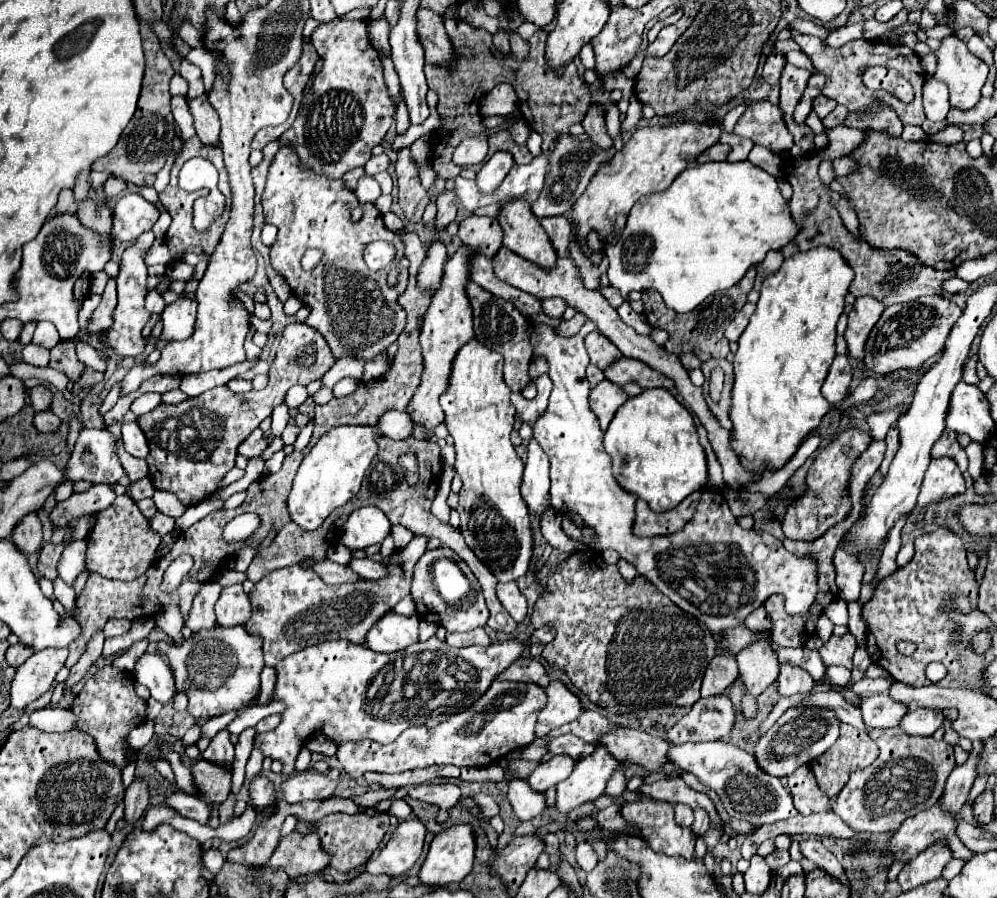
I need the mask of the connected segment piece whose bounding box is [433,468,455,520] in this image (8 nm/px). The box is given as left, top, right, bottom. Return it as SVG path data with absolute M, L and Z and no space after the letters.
M445 468L443 474L441 474L441 484L439 484L439 490L437 490L437 496L435 496L435 502L433 502L433 512L437 518L441 520L449 520L449 506L447 506L447 496L449 496L449 490L451 490L451 480L453 480L453 468Z

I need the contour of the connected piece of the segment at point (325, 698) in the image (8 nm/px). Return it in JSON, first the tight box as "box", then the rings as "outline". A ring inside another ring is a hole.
{"box":[255,626,555,774],"outline":[[[541,626],[533,630],[527,642],[507,640],[495,642],[491,646],[467,646],[461,648],[461,656],[467,664],[475,668],[473,674],[473,696],[407,696],[407,670],[403,668],[403,658],[409,654],[421,654],[425,650],[439,650],[443,644],[433,636],[427,642],[419,642],[409,650],[393,652],[393,654],[377,654],[367,646],[353,644],[349,640],[325,640],[315,646],[303,648],[285,660],[281,660],[277,670],[277,682],[271,696],[271,702],[283,702],[285,710],[281,712],[281,724],[265,734],[255,736],[255,748],[265,756],[283,762],[283,774],[291,774],[293,762],[297,758],[299,748],[305,746],[313,732],[330,738],[335,744],[345,744],[345,740],[375,740],[379,744],[393,742],[403,730],[411,726],[435,726],[445,716],[453,716],[469,708],[469,704],[477,702],[487,690],[489,684],[513,664],[513,660],[521,658],[527,646],[549,644],[555,638],[553,626]],[[365,694],[367,694],[367,712],[365,714]]]}

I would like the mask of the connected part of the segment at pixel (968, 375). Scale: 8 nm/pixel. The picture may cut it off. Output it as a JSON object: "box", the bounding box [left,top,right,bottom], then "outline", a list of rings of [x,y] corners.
{"box":[963,354,981,384],"outline":[[[975,354],[975,356],[969,356],[969,360],[967,360],[965,368],[963,368],[963,380],[969,382],[969,384],[979,384],[979,382],[981,382],[979,376],[977,376],[977,372],[975,372],[975,364],[977,364],[977,362],[979,362],[977,354]]]}

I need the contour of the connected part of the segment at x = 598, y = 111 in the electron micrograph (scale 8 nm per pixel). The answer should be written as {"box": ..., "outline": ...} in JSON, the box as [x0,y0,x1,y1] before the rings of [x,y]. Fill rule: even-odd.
{"box":[581,106,613,150],"outline":[[[591,106],[581,122],[581,126],[585,128],[585,134],[589,136],[591,144],[601,148],[601,150],[609,150],[613,140],[607,136],[605,132],[605,112],[599,106]]]}

